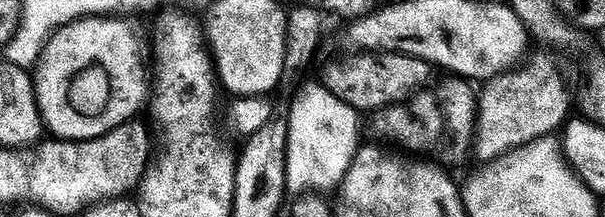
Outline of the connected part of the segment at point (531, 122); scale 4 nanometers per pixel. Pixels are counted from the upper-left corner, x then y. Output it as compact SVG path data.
M537 61L534 65L528 65L493 78L482 88L485 90L480 90L475 157L481 163L495 161L510 149L530 145L541 137L554 134L557 131L555 129L564 126L570 116L571 101L565 98L565 83L556 63Z

